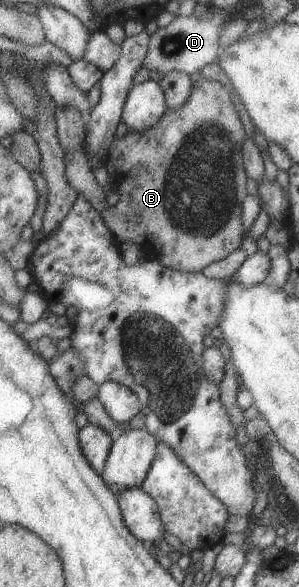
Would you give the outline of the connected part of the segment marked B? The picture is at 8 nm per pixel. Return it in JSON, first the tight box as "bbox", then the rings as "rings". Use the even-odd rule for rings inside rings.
{"bbox":[103,78,247,273],"rings":[[[200,78],[200,80],[192,83],[192,87],[188,96],[188,99],[183,102],[182,106],[176,109],[166,108],[165,112],[160,116],[160,119],[148,129],[142,131],[127,131],[124,136],[118,138],[117,136],[112,140],[110,147],[108,148],[107,159],[112,162],[115,169],[115,188],[118,192],[119,200],[116,205],[112,207],[114,212],[124,212],[122,216],[110,216],[104,217],[103,222],[106,226],[112,226],[109,228],[109,232],[117,239],[118,243],[122,241],[129,241],[136,244],[143,254],[150,260],[156,260],[160,262],[161,266],[167,267],[174,271],[181,271],[182,273],[198,273],[205,266],[224,259],[234,250],[241,246],[241,237],[243,236],[243,229],[241,226],[241,205],[244,198],[247,196],[245,192],[245,185],[247,177],[243,168],[242,144],[247,138],[243,130],[243,126],[240,123],[240,118],[236,110],[234,110],[234,104],[230,100],[230,89],[227,85],[222,84],[218,80],[207,80]],[[188,248],[192,250],[190,258],[188,260],[174,260],[176,258],[176,252],[180,254],[186,254]]]}

